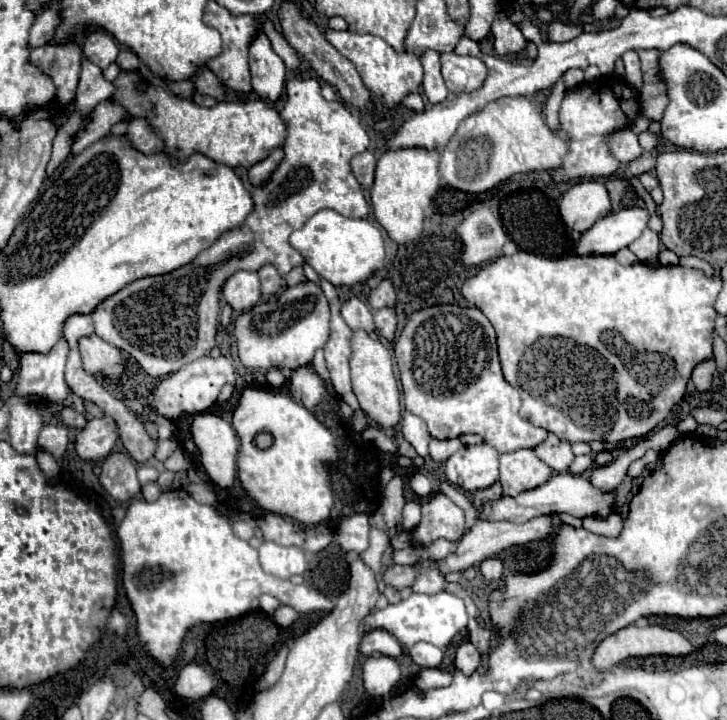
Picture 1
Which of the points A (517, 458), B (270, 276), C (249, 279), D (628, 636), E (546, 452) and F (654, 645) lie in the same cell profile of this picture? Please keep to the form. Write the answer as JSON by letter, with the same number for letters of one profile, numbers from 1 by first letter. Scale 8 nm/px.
{"A":1,"B":2,"C":3,"D":4,"E":5,"F":4}

